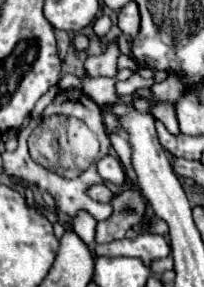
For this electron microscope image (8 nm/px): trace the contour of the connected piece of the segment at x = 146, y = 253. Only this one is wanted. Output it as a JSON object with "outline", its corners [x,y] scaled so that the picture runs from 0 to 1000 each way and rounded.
{"outline":[[[657,826],[539,840],[520,854],[471,854],[471,889],[529,895],[667,895],[706,923],[735,923],[775,895],[833,889],[833,854],[804,826]]]}

